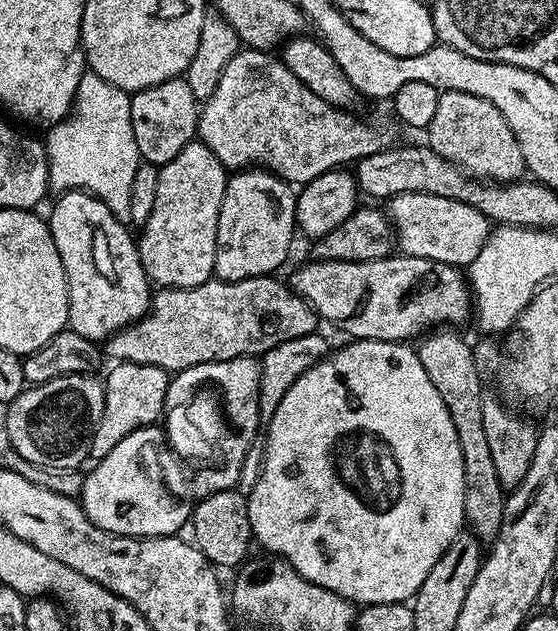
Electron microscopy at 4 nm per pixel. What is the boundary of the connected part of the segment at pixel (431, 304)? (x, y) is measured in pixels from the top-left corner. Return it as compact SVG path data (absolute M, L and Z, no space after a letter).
M391 255L375 261L347 261L323 263L310 259L291 277L288 284L305 299L323 322L331 321L347 333L347 338L360 341L400 341L418 339L435 327L458 327L461 321L472 317L472 294L468 277L457 265L436 263L432 259L420 259L405 255Z

